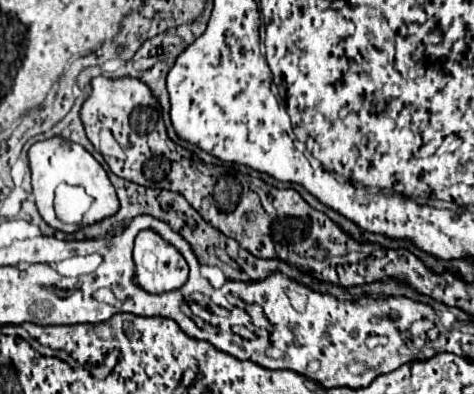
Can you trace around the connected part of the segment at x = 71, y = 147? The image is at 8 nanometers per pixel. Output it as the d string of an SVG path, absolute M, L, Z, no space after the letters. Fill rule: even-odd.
M50 137L50 139L44 139L44 141L38 141L34 143L30 149L28 149L28 161L30 161L30 171L32 171L32 187L34 187L34 199L36 199L36 205L38 205L38 211L42 215L42 219L54 227L54 229L60 229L64 233L72 233L76 227L84 227L84 225L90 225L94 221L100 221L100 219L106 219L110 215L114 215L118 211L118 197L116 197L116 191L106 175L106 171L102 169L102 165L78 143L74 141L66 141L62 137ZM60 183L78 183L86 189L86 193L90 197L94 197L94 203L90 205L90 209L84 213L80 225L66 225L58 219L56 211L54 211L54 191Z

